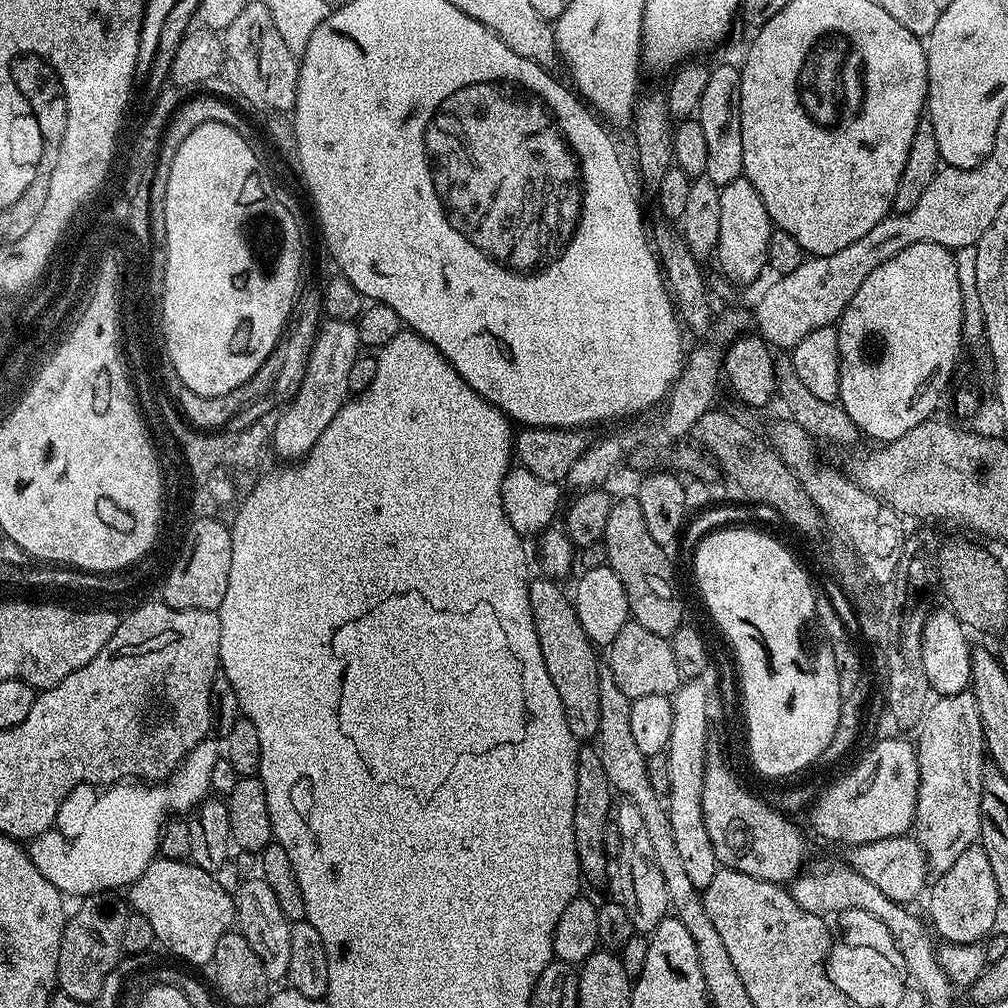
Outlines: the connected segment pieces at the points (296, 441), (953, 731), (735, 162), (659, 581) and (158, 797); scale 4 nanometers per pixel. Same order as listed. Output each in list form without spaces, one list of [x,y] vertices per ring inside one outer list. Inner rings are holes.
[[[328,320],[319,325],[319,332],[305,366],[305,376],[286,407],[279,413],[277,426],[272,432],[270,448],[284,459],[281,461],[296,462],[307,456],[318,438],[322,438],[322,430],[326,430],[326,426],[334,422],[338,410],[342,410],[342,406],[349,399],[350,366],[354,366],[361,352],[362,345],[353,321]]]
[[[972,691],[933,699],[915,729],[914,743],[920,775],[914,838],[926,854],[929,869],[939,874],[950,870],[955,860],[980,839],[980,795],[986,749],[982,718]]]
[[[734,63],[720,64],[710,71],[710,82],[702,93],[698,119],[706,136],[706,178],[717,186],[741,179],[742,162],[742,118],[740,117],[740,70]]]
[[[628,494],[615,501],[604,531],[604,545],[608,555],[607,567],[613,568],[626,590],[626,602],[631,619],[646,626],[650,634],[671,638],[685,623],[684,604],[680,601],[680,588],[676,585],[676,572],[672,569],[669,553],[650,534],[642,506],[635,495]]]
[[[213,737],[203,740],[187,755],[167,780],[155,784],[140,782],[121,782],[111,785],[91,803],[88,797],[72,793],[67,796],[59,807],[56,815],[58,828],[43,832],[29,843],[28,853],[39,873],[63,895],[83,898],[87,895],[97,895],[114,892],[121,888],[131,887],[132,883],[141,877],[159,853],[161,830],[165,822],[173,816],[192,811],[201,801],[207,799],[211,791],[211,771],[221,757],[221,743]]]

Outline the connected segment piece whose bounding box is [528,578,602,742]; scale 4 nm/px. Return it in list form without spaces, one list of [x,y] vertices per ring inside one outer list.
[[[529,579],[530,610],[534,618],[534,630],[538,634],[538,646],[542,646],[542,662],[546,662],[546,674],[550,674],[550,682],[554,682],[554,690],[558,690],[558,698],[562,698],[562,710],[566,710],[566,726],[575,734],[577,741],[595,741],[599,718],[599,678],[602,664],[596,661],[597,649],[591,640],[586,638],[586,630],[582,630],[582,622],[578,622],[576,605],[573,597],[559,588],[555,579]]]

